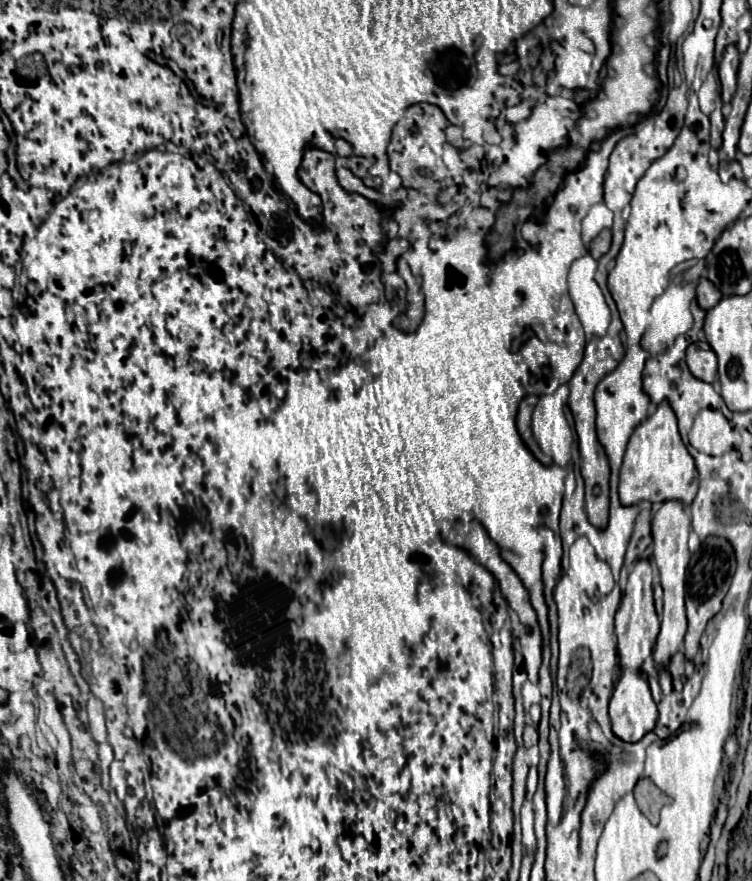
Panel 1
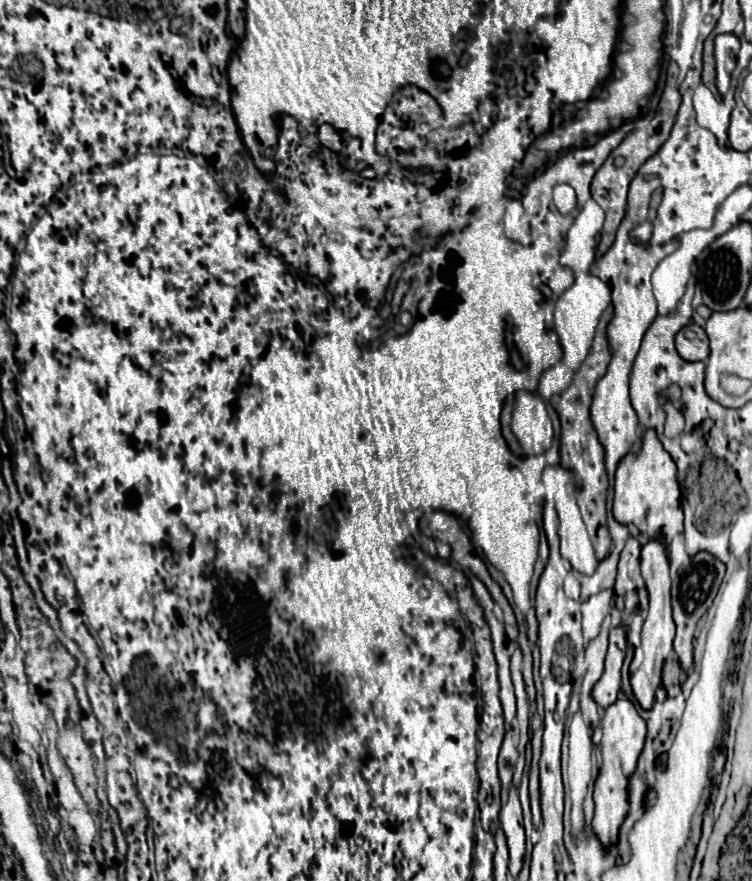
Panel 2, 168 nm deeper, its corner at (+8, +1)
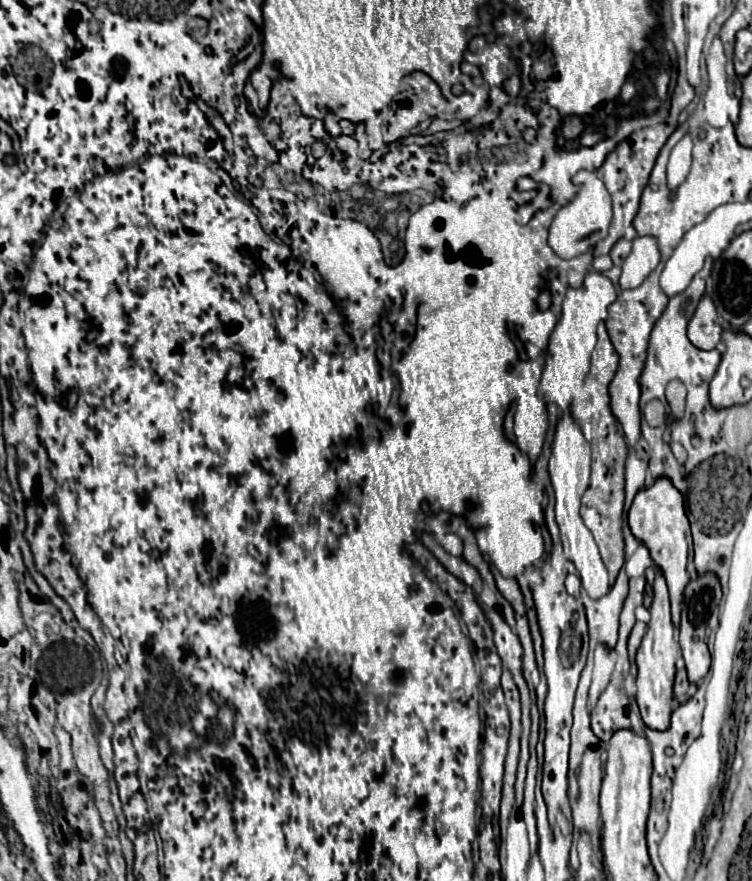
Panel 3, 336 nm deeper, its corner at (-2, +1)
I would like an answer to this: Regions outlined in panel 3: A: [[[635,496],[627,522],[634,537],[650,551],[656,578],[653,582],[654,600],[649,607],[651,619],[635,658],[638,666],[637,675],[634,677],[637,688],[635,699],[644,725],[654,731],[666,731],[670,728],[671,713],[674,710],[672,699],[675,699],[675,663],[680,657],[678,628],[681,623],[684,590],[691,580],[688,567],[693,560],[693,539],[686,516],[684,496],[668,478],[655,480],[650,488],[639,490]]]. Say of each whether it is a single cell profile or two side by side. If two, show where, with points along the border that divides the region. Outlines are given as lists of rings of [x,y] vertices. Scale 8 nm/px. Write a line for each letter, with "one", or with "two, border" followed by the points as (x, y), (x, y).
A: two, border (655, 569), (657, 568), (664, 577), (669, 598), (670, 619), (677, 629)

